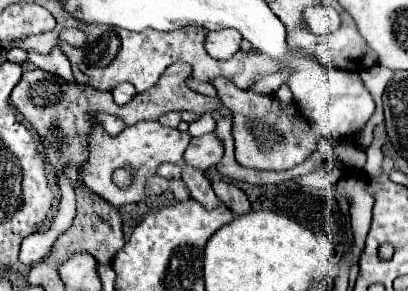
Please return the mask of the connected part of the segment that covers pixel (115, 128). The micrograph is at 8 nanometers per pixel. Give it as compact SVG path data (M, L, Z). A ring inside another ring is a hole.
M99 114L99 122L105 126L105 132L109 136L117 136L125 128L125 124L121 120L117 120L113 116L105 116L105 114Z

